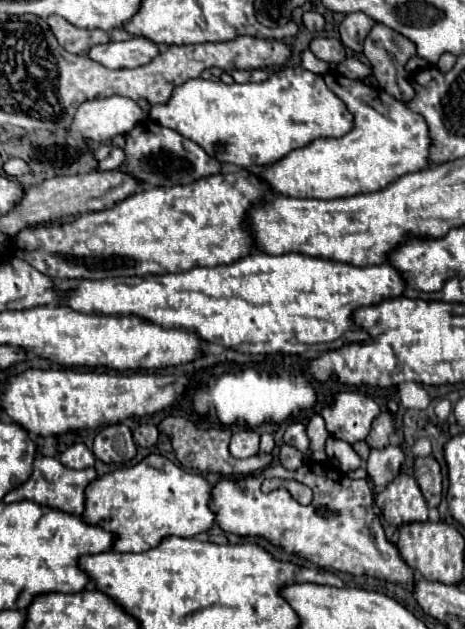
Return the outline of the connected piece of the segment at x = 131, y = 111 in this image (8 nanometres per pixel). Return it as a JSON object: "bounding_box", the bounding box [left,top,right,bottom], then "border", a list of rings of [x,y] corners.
{"bounding_box":[71,97,147,143],"border":[[[105,97],[85,101],[75,115],[71,131],[79,131],[83,137],[105,143],[115,135],[125,135],[147,119],[143,109],[129,97]]]}

